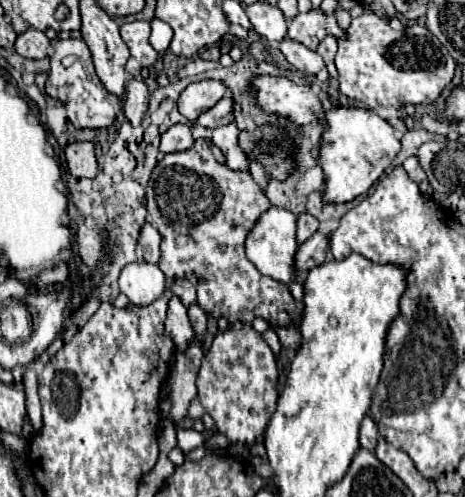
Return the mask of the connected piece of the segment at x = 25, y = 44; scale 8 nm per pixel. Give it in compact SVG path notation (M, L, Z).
M28 29L16 39L16 51L26 59L44 59L48 55L48 47L50 39L38 29Z

